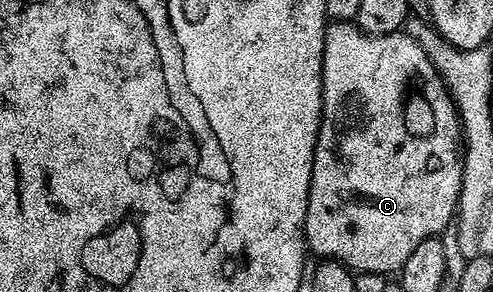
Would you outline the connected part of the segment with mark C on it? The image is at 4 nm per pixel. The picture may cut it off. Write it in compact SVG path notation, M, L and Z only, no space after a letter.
M331 22L326 29L324 57L322 58L322 124L318 130L318 140L312 161L312 181L308 193L308 213L306 214L306 246L323 260L334 259L357 273L367 271L389 276L390 271L401 272L404 261L412 257L412 249L420 241L441 236L446 226L451 226L458 209L458 198L462 188L462 156L464 140L462 125L458 122L458 111L450 100L438 69L425 55L424 49L407 33L394 31L391 35L366 35L353 22Z

